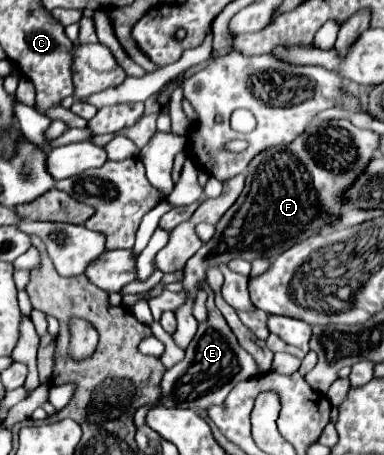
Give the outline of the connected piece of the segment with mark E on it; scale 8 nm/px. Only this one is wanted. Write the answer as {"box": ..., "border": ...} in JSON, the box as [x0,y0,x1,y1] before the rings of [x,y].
{"box":[134,282,258,427],"border":[[[202,282],[203,288],[208,292],[206,307],[208,310],[208,319],[202,321],[198,325],[196,337],[190,341],[190,345],[186,347],[186,355],[182,361],[178,361],[176,365],[172,365],[170,369],[166,369],[164,377],[162,377],[162,397],[158,403],[154,405],[144,405],[134,413],[134,423],[136,427],[142,427],[146,423],[146,413],[156,407],[156,405],[164,405],[164,407],[182,407],[182,409],[194,409],[194,411],[204,411],[210,405],[222,405],[226,395],[230,393],[230,389],[244,379],[252,379],[254,375],[258,375],[258,365],[252,359],[250,353],[246,353],[234,333],[230,331],[226,319],[222,317],[222,313],[216,309],[215,293],[209,289],[206,282]]]}

